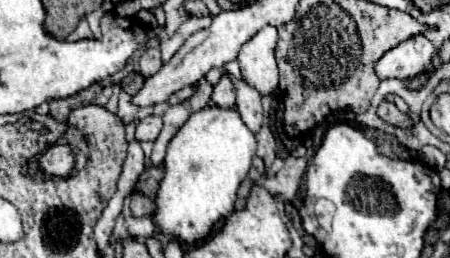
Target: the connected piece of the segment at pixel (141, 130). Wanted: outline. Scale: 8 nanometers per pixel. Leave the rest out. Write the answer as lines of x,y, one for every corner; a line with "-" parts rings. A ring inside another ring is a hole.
146,116
136,126
136,140
154,140
162,130
162,118
160,116

